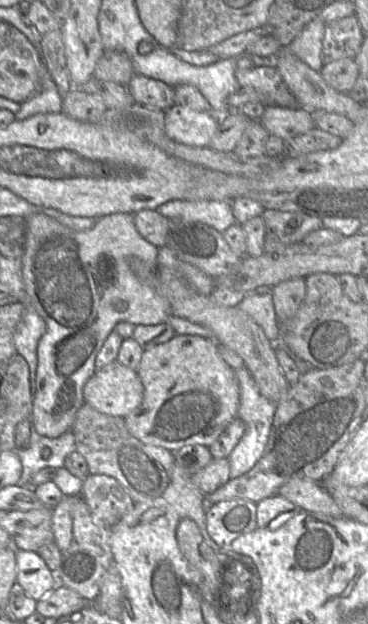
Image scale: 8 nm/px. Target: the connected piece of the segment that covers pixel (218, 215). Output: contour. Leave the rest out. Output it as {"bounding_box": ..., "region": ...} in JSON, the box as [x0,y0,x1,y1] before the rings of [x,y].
{"bounding_box":[156,199,237,233],"region":[[[176,199],[163,203],[156,210],[169,220],[197,221],[213,227],[221,233],[237,223],[232,213],[231,201],[187,201]]]}

